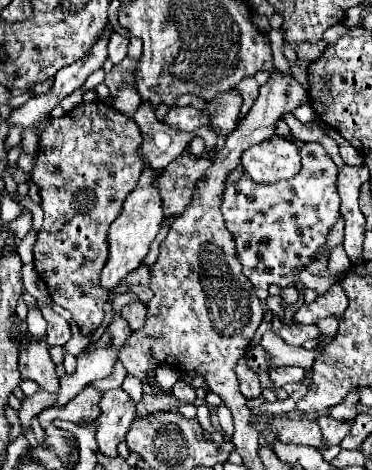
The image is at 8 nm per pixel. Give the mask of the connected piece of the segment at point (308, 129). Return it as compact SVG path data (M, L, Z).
M284 115L284 119L286 119L286 123L288 123L288 127L290 127L290 131L292 131L292 135L298 139L298 141L318 141L318 143L322 143L322 147L332 155L332 159L334 159L334 163L336 165L340 165L342 163L342 157L340 157L340 153L338 153L338 145L336 145L336 141L324 131L324 123L322 121L312 121L312 123L302 123L302 121L298 121L294 115Z

